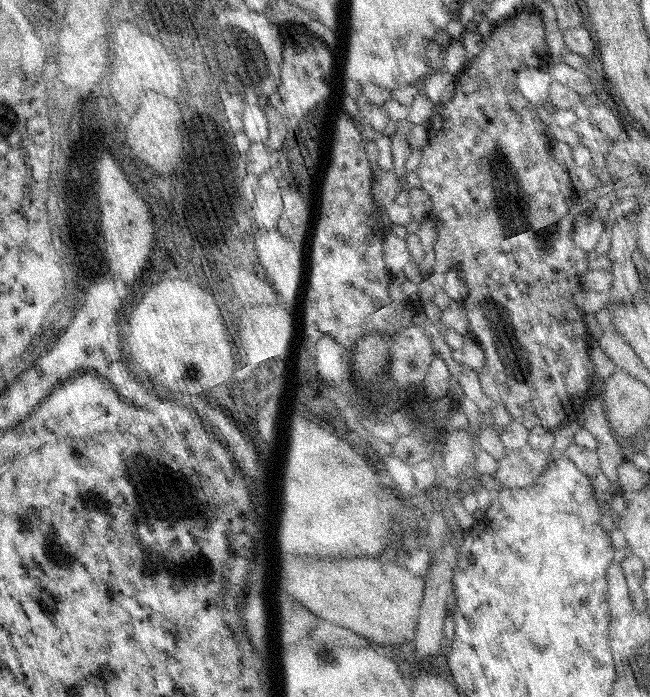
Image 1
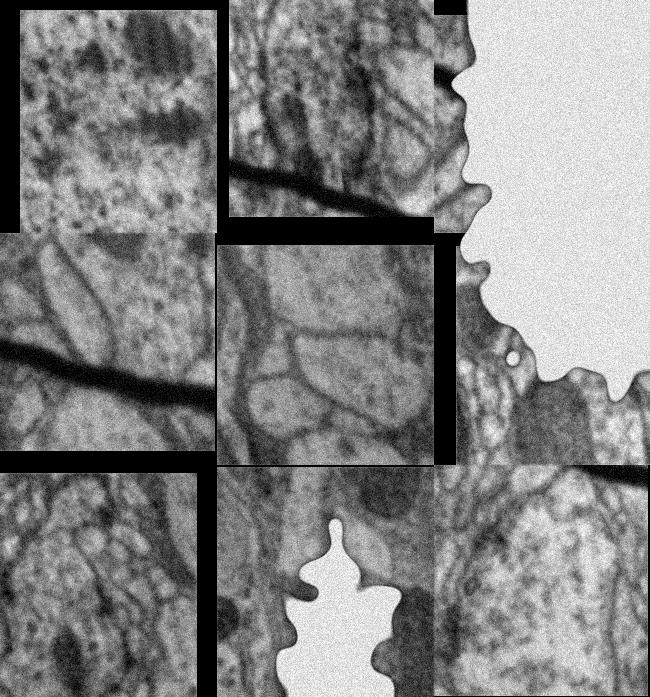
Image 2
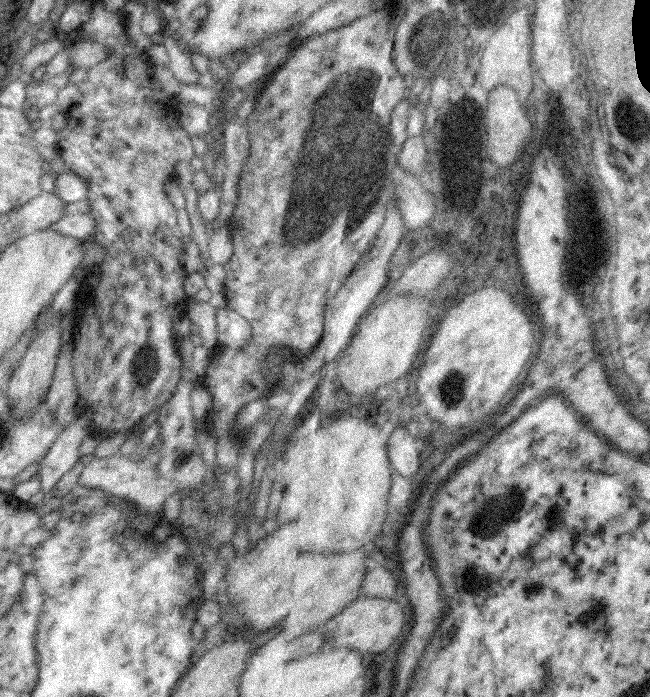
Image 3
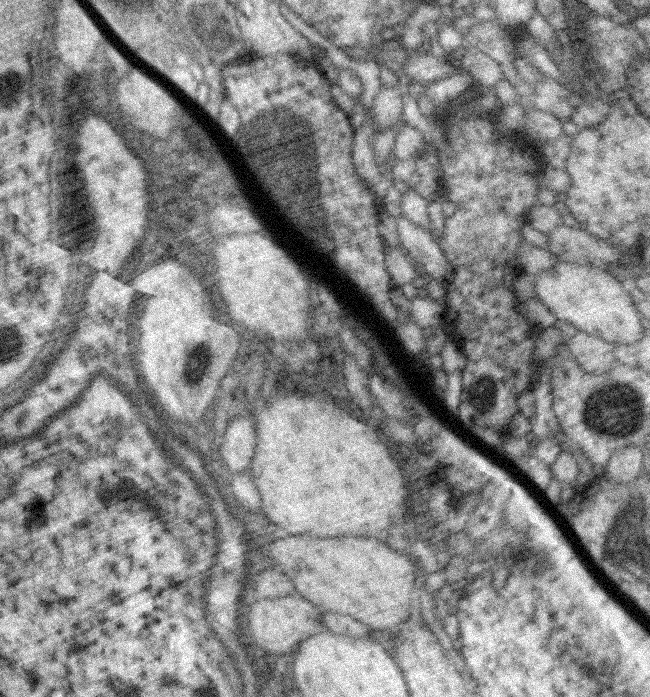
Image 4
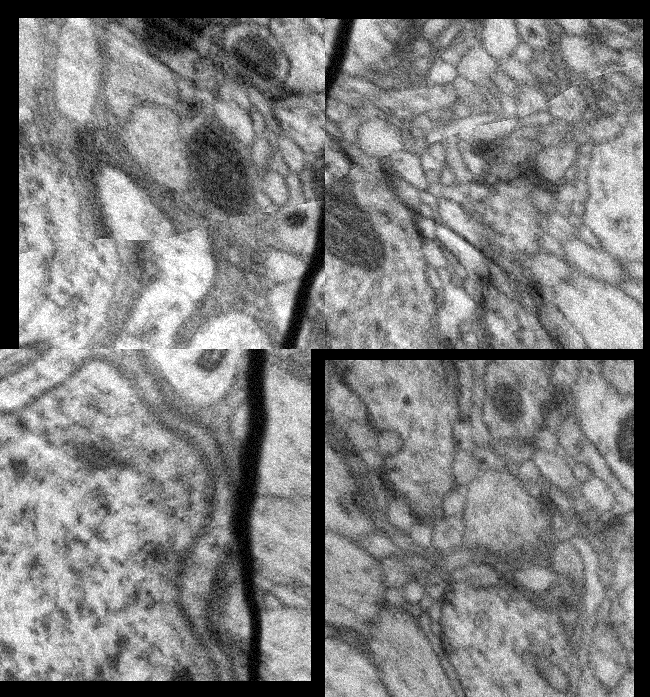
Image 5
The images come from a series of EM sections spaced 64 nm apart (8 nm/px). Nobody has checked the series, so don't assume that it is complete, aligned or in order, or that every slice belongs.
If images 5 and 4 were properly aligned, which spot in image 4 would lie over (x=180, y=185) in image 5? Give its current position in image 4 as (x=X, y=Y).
(x=160, y=130)

